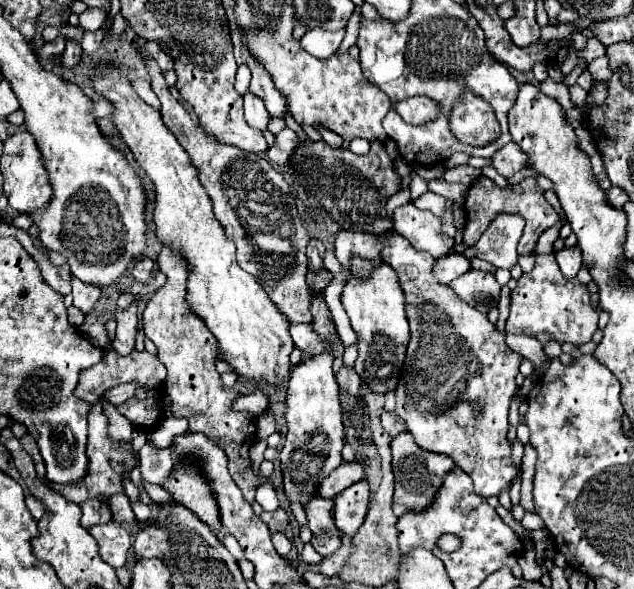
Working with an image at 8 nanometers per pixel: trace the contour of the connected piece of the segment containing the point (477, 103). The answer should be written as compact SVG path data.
M468 89L454 103L450 123L456 137L470 145L486 145L500 135L500 127L490 104Z

